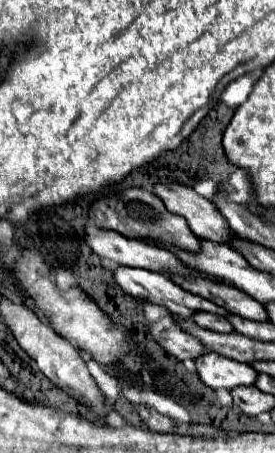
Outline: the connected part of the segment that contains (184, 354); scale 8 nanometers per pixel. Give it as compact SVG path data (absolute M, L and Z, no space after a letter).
M161 317L155 323L149 323L147 331L169 355L177 357L179 361L195 359L205 353L203 345L189 333L181 331L181 327L177 327L177 323L171 317Z

